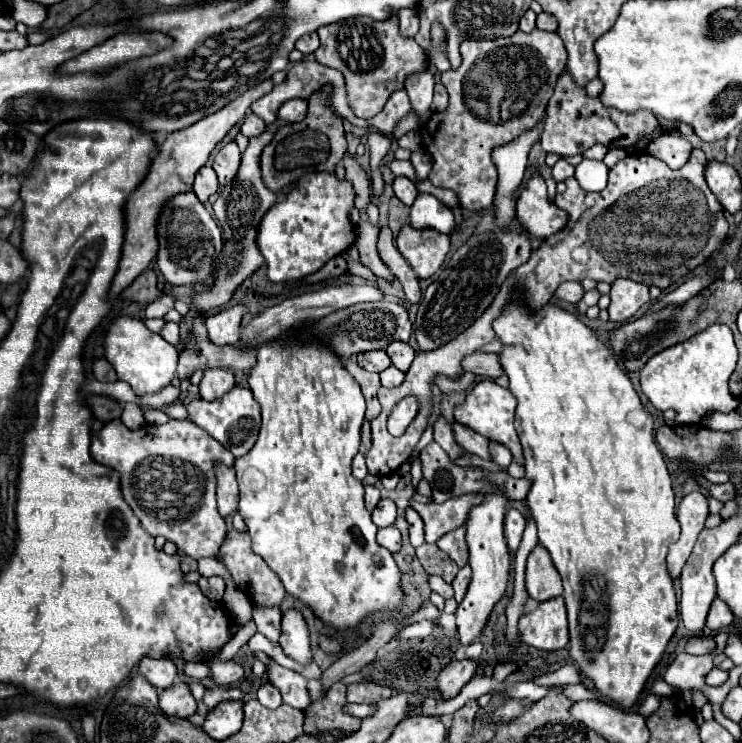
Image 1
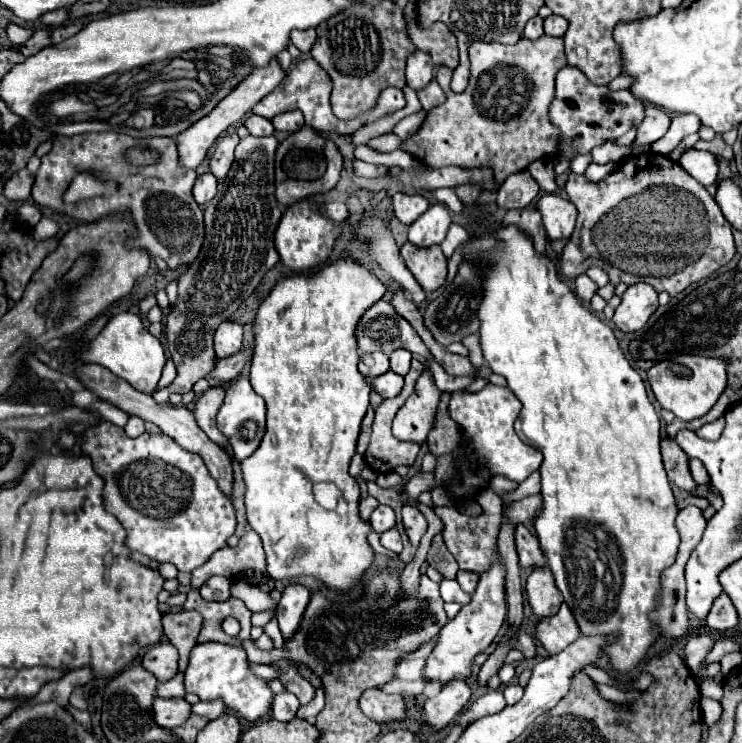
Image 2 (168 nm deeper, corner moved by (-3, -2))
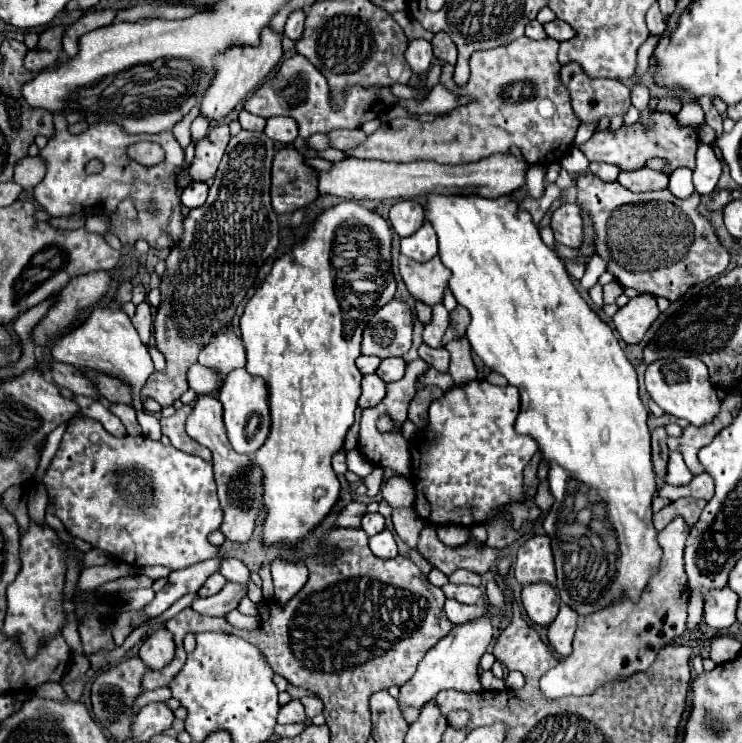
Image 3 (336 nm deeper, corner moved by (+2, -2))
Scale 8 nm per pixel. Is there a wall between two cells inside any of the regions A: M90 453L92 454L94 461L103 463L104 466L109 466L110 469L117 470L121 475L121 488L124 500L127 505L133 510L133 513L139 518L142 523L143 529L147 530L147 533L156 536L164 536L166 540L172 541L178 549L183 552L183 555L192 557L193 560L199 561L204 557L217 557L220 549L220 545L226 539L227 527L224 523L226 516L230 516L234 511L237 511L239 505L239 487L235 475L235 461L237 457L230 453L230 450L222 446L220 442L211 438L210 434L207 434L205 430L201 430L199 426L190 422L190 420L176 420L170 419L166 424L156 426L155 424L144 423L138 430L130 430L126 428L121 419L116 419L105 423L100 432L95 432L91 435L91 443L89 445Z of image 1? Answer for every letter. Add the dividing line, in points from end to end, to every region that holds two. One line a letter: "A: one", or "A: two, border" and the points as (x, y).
A: two, border (231, 466), (219, 464), (216, 467), (216, 509), (224, 518)

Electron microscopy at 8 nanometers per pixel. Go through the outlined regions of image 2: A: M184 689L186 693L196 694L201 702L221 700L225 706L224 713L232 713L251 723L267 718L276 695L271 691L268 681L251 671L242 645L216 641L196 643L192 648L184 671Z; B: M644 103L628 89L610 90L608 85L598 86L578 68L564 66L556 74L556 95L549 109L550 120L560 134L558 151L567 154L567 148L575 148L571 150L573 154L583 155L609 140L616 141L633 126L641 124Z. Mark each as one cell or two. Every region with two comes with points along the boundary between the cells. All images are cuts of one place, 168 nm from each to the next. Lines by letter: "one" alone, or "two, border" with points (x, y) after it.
A: one
B: one

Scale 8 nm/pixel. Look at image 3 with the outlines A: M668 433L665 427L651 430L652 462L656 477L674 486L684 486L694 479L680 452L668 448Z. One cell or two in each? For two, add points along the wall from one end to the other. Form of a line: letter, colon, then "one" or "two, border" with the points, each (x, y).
A: two, border (671, 451), (667, 459), (664, 479)

